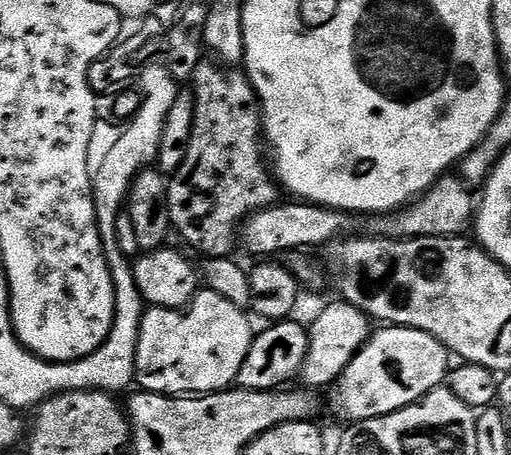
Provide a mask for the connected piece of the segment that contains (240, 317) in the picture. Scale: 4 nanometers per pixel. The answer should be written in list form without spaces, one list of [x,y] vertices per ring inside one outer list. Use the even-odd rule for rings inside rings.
[[[207,290],[197,291],[183,310],[149,307],[141,318],[136,343],[135,383],[145,392],[161,392],[163,396],[231,389],[254,339],[254,327],[247,315],[234,302],[226,302],[222,294]]]

